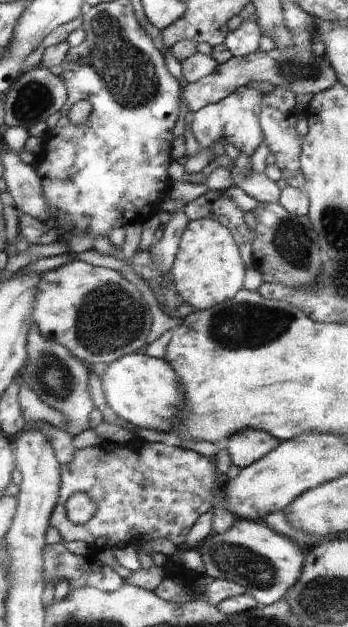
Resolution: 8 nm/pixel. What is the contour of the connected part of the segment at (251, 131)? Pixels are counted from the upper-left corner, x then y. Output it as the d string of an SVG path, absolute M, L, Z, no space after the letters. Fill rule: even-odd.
M251 85L242 86L234 93L213 104L205 105L194 112L191 129L196 141L202 148L215 148L221 150L224 144L232 143L242 154L249 158L256 148L263 142L264 136L259 124L259 111L261 110L262 93L260 90L251 88Z

